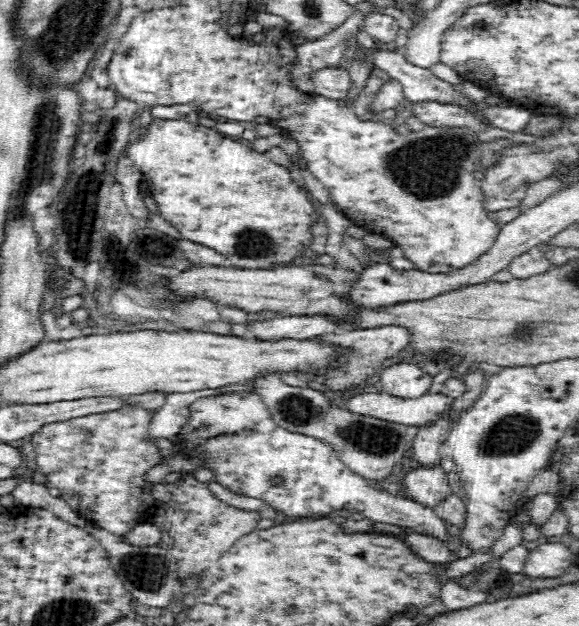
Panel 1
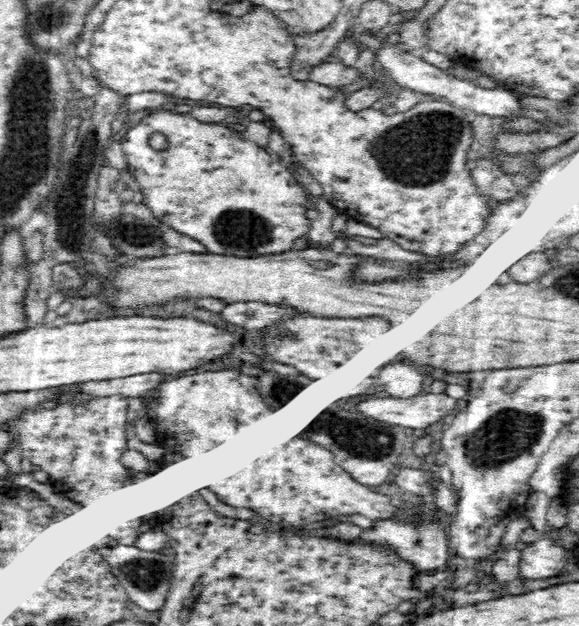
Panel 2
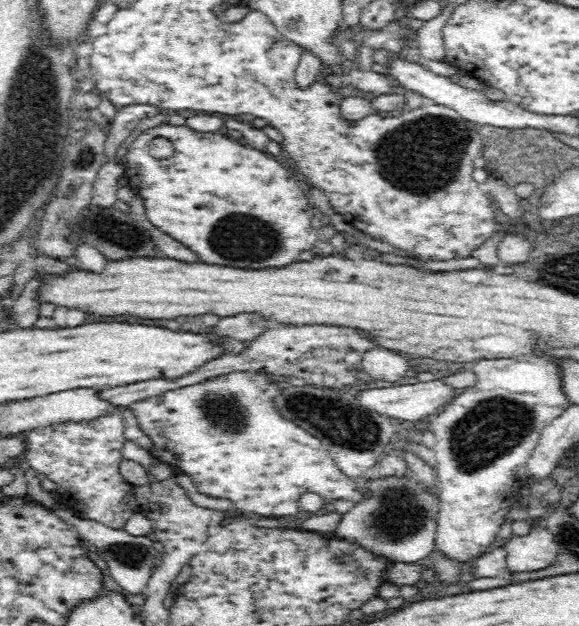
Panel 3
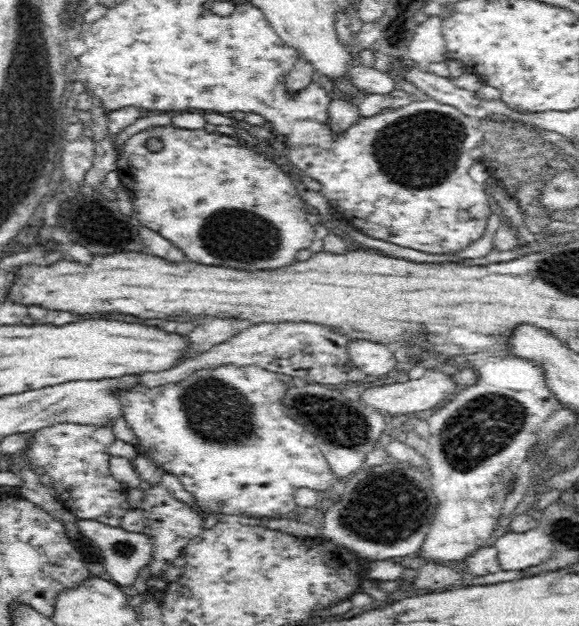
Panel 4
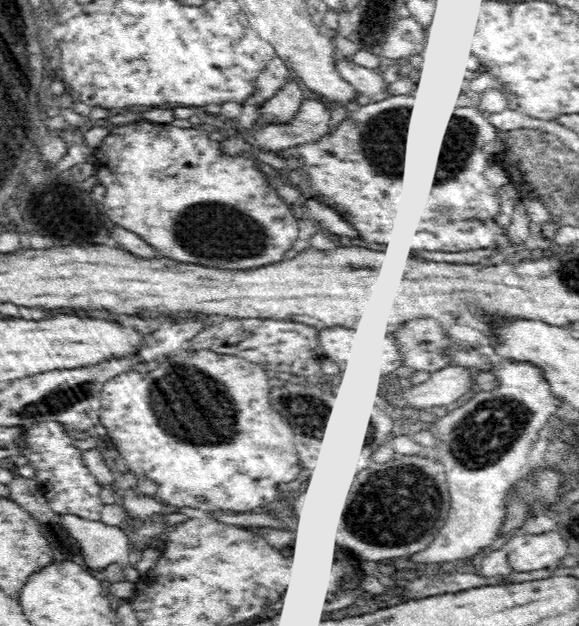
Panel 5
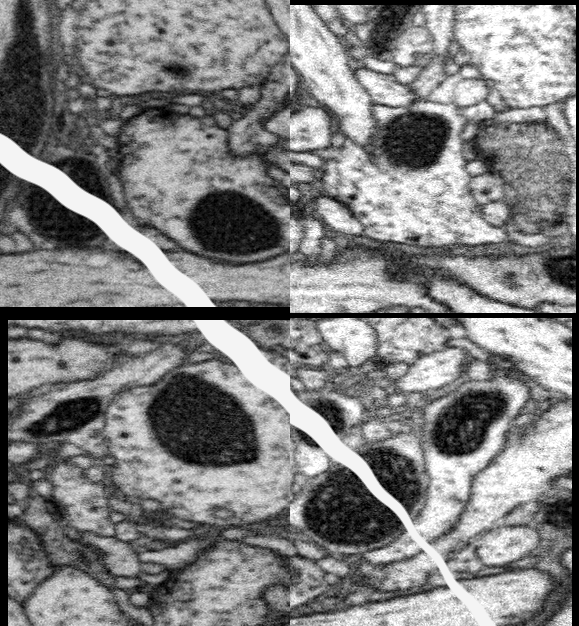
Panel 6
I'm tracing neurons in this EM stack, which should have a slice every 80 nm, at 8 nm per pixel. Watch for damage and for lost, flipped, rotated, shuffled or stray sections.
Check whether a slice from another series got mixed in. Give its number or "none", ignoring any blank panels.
none

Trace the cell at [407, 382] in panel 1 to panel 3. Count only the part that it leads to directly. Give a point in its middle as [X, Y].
[384, 365]

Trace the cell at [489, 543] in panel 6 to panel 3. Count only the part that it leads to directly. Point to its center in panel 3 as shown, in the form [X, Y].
[527, 552]

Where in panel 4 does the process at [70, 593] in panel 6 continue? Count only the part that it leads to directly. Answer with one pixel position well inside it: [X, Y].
[94, 620]

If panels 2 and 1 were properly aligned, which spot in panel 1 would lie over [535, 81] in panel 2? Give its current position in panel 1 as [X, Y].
[547, 98]

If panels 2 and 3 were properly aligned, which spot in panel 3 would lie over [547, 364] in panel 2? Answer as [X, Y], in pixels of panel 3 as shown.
[543, 358]

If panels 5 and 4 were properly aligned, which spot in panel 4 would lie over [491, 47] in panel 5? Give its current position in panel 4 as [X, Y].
[471, 43]

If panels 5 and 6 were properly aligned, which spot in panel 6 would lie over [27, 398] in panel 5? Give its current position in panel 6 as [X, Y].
[38, 419]

